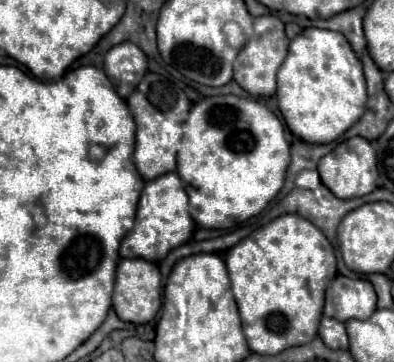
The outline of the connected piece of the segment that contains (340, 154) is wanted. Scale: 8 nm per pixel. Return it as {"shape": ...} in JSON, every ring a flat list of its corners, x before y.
{"shape":[[349,138,335,146,335,150,321,158,319,162,319,176,321,182,337,196,337,198,359,198,377,188,377,158,375,150,371,148,369,140,365,138]]}

